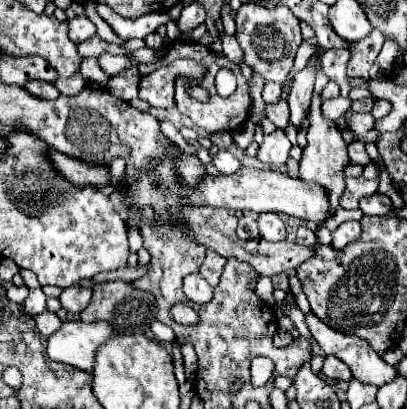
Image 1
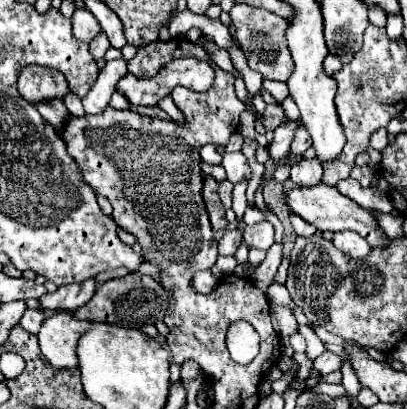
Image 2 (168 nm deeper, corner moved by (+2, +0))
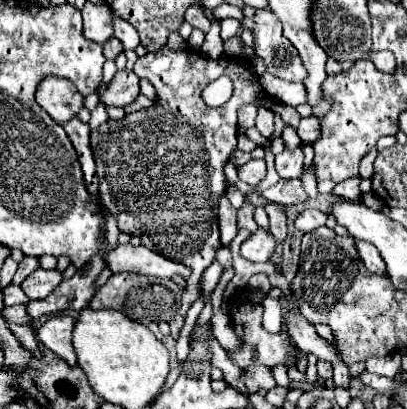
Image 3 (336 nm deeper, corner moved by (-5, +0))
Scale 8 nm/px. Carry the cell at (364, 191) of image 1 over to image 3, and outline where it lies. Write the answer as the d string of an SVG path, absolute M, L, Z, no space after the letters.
M351 177L347 181L341 181L335 189L333 195L341 197L341 199L349 199L349 201L361 201L361 189L359 189L361 177Z

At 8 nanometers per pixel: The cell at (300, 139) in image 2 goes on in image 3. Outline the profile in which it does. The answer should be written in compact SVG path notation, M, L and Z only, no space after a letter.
M299 145L293 151L285 149L275 159L277 159L275 167L277 167L279 177L283 177L283 179L297 179L297 177L301 177L301 171L303 171L303 145Z

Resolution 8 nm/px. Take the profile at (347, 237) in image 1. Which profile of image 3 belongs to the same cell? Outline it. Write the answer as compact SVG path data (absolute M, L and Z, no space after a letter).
M359 239L359 241L355 241L355 247L357 247L359 257L363 259L365 267L367 267L371 273L385 273L385 261L381 259L379 251L375 249L375 245Z

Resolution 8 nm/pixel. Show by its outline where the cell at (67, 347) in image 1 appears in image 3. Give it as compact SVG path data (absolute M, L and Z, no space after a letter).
M55 315L47 319L43 327L39 327L41 343L71 367L77 365L77 353L73 349L73 329L75 319L71 315Z

